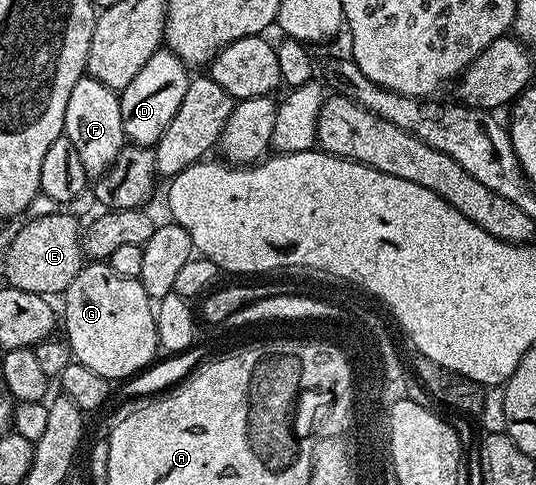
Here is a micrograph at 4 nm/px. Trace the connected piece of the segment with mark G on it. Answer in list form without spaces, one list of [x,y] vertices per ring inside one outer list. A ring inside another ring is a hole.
[[[88,263],[83,269],[78,271],[78,275],[74,275],[74,283],[70,283],[70,287],[62,295],[64,301],[64,313],[62,309],[62,333],[66,338],[69,347],[72,348],[72,356],[75,360],[82,362],[86,367],[90,367],[90,371],[98,371],[98,375],[102,375],[110,383],[120,383],[129,377],[133,377],[136,373],[140,373],[143,369],[147,369],[153,364],[158,357],[158,342],[156,339],[156,315],[154,312],[153,298],[146,295],[146,291],[142,287],[142,283],[138,279],[126,279],[126,275],[118,275],[118,271],[114,271],[114,267],[110,267],[107,263]]]

